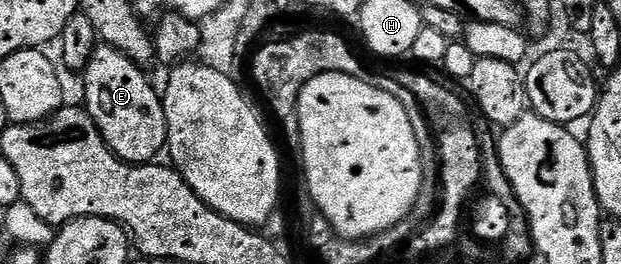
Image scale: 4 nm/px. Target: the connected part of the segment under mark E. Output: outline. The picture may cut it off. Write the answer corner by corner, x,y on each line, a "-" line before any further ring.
100,43
89,58
87,71
82,73
83,96
87,99
85,111
93,118
104,142
113,150
118,160
132,166
150,164
155,156
167,147
167,123
162,95
151,85
144,69
121,50

